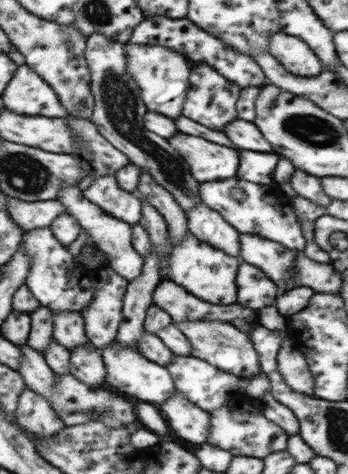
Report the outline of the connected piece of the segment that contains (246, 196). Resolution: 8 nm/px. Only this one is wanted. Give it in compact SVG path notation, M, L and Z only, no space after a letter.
M235 176L230 179L201 183L198 189L202 203L220 212L223 218L240 233L277 241L291 250L305 249L306 240L301 233L298 217L294 216L292 211L292 199L285 195L279 183L274 181L267 185L255 184Z

